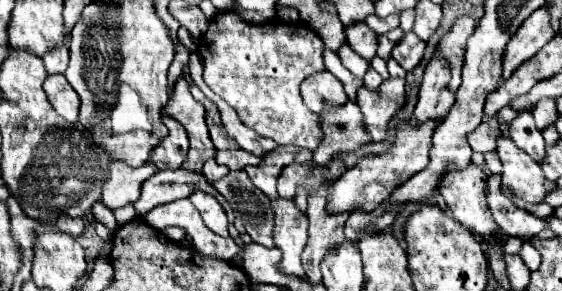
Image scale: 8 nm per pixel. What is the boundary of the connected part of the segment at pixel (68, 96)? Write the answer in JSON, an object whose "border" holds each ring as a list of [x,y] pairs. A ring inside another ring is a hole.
{"border":[[[48,75],[44,81],[44,91],[48,95],[48,101],[56,109],[60,117],[64,117],[70,123],[78,121],[78,111],[80,111],[80,97],[78,93],[64,81],[64,75]]]}

